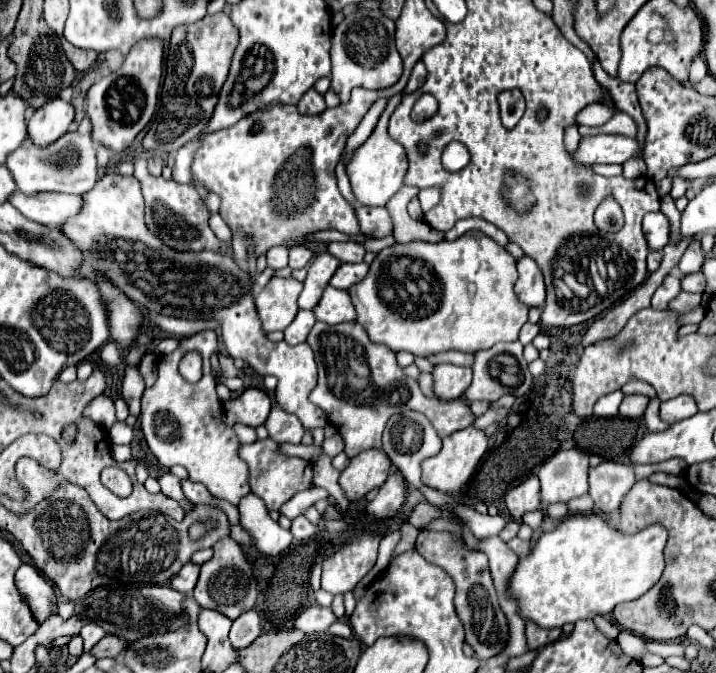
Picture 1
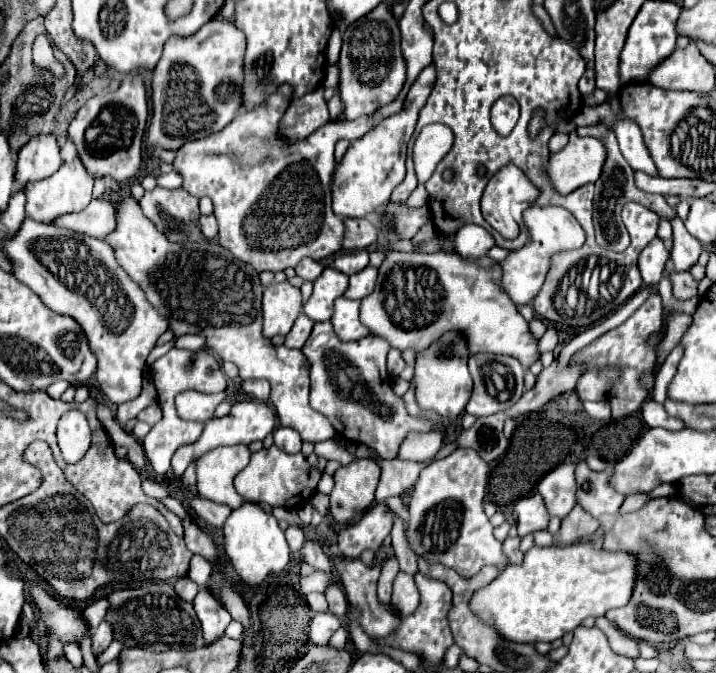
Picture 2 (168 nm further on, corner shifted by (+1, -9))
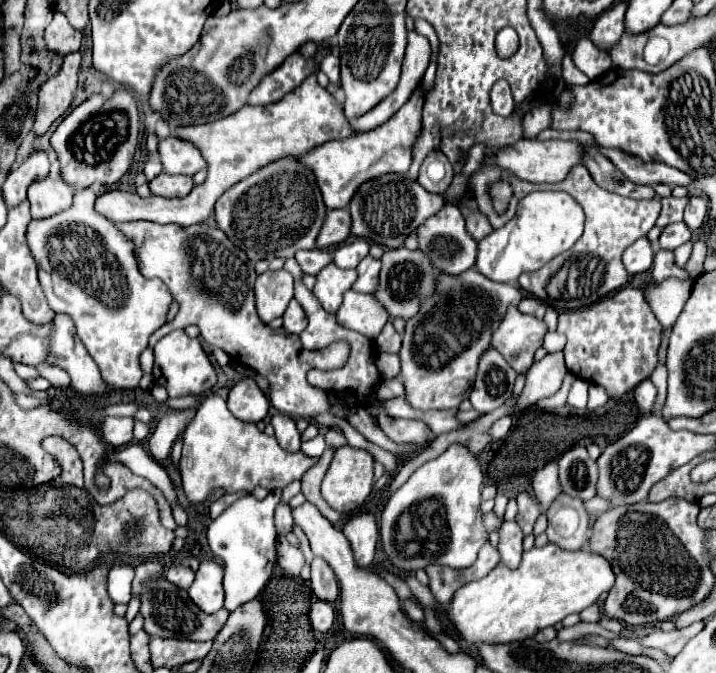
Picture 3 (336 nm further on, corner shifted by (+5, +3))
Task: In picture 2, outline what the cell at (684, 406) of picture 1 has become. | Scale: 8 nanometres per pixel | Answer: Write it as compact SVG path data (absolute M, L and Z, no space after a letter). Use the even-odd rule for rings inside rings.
M648 400L642 404L642 418L650 428L664 428L664 430L682 430L686 424L680 418L672 418L666 414L662 404L656 404L654 400Z

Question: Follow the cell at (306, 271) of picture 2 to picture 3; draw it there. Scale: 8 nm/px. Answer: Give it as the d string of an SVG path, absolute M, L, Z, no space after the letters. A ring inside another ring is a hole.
M298 250L294 256L302 268L304 274L318 274L324 266L328 266L332 262L332 256L328 250Z

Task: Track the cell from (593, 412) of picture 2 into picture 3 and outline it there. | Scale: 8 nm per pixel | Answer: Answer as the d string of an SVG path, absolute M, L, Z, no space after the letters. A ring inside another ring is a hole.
M576 378L568 394L568 404L576 410L582 410L586 408L586 402L588 402L588 382L582 378Z

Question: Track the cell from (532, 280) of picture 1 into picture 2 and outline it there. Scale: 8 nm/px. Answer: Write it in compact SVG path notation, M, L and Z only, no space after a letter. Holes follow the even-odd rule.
M530 206L524 212L524 220L526 220L526 226L530 230L530 240L526 242L524 248L510 252L508 258L500 262L502 272L504 272L502 274L502 288L504 288L504 292L510 294L512 302L516 306L534 302L534 298L538 296L538 292L544 284L544 278L546 278L546 272L550 266L550 256L554 252L580 248L586 240L586 234L582 232L582 226L574 220L574 216L568 210L558 208L558 206L546 206L546 208Z

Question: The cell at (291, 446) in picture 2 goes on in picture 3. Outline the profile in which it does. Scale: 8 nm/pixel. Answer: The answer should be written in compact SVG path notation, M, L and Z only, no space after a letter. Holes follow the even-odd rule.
M274 414L270 424L274 426L276 440L284 450L288 450L288 452L298 452L300 450L300 432L296 430L296 424L290 416Z

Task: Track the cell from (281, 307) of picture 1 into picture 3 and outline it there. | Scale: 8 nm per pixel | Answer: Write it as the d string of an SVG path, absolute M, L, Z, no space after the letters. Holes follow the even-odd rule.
M268 270L256 278L254 284L258 316L264 324L282 316L288 308L288 302L294 296L294 280L286 270Z

